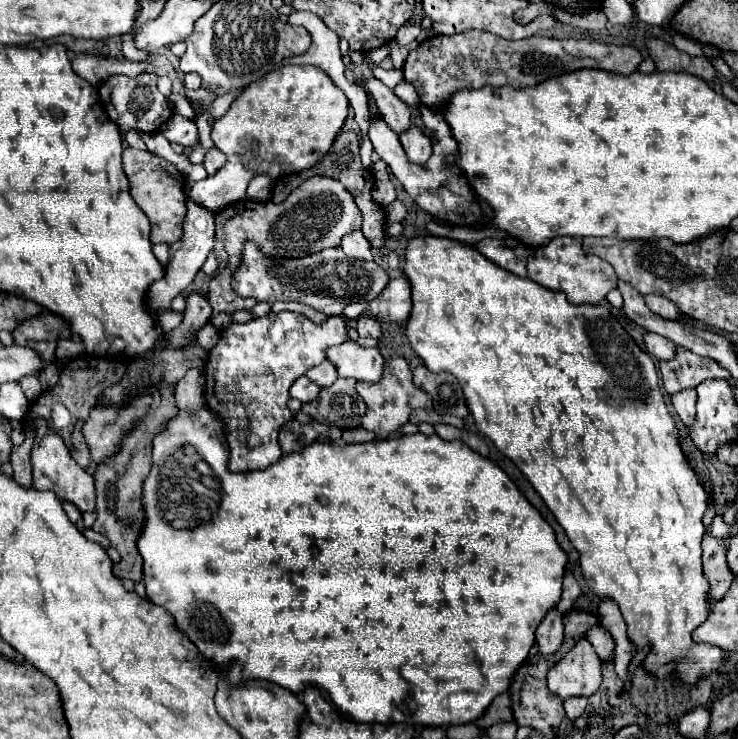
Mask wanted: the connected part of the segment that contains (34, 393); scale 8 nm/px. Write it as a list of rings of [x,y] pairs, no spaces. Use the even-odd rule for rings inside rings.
[[[23,376],[23,378],[19,380],[19,386],[23,388],[25,396],[27,396],[31,402],[33,402],[33,400],[37,400],[37,398],[41,396],[41,392],[43,392],[41,382],[39,382],[39,378],[37,378],[37,376]]]

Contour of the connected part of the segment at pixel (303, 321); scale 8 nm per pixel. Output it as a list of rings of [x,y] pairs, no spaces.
[[[281,312],[281,314],[267,314],[255,318],[245,324],[231,324],[221,332],[219,344],[209,352],[207,366],[205,366],[205,402],[207,406],[223,418],[227,428],[227,440],[231,448],[229,456],[229,470],[231,472],[247,472],[247,470],[265,470],[275,464],[283,452],[277,442],[279,428],[293,418],[291,410],[287,408],[289,386],[303,376],[309,368],[315,368],[327,358],[327,348],[333,344],[341,344],[347,340],[345,322],[337,316],[331,316],[325,324],[317,326],[301,314],[295,312]]]

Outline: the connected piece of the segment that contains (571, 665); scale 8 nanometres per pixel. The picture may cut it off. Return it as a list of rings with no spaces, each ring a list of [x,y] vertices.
[[[581,638],[547,674],[549,690],[561,698],[591,696],[601,684],[601,660],[593,646]]]

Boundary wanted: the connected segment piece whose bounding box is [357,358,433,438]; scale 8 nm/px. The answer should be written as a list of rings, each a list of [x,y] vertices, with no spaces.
[[[391,358],[385,364],[383,378],[377,384],[357,382],[357,392],[361,394],[361,398],[367,404],[367,412],[365,412],[365,416],[361,420],[361,426],[365,430],[373,432],[377,438],[395,436],[399,432],[399,428],[409,420],[409,414],[415,408],[425,408],[425,410],[433,408],[431,396],[413,384],[411,370],[409,370],[409,364],[405,362],[405,358]]]

